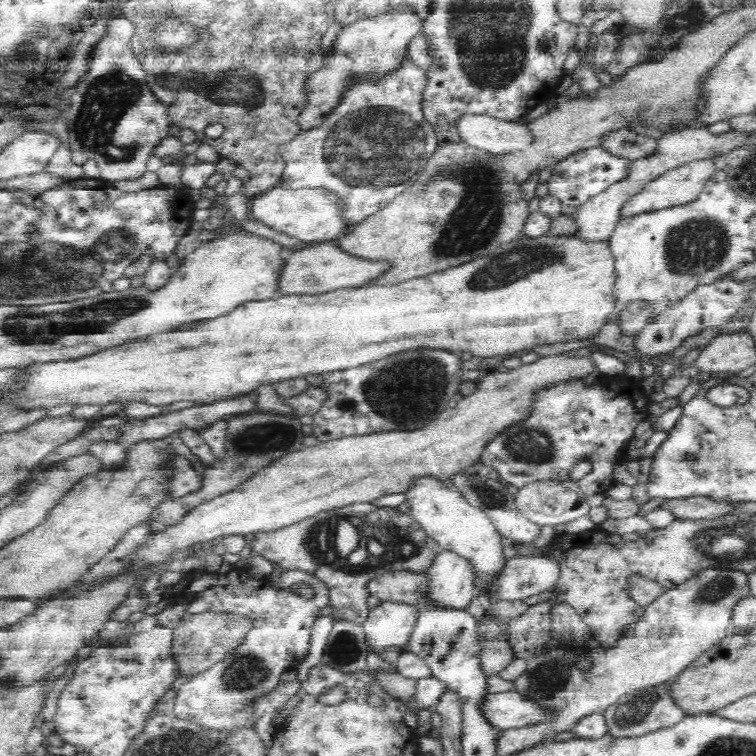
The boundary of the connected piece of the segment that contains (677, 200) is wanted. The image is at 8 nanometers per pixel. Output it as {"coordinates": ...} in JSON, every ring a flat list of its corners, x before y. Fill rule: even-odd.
{"coordinates":[[708,157,702,160,687,162,682,166,666,171,658,176,658,178,651,180,642,190,638,191,638,194,632,196,630,200,627,200,622,208,621,216,641,214,647,211,662,209,663,207,675,206,675,204,686,204,686,202,694,200,704,190,706,183,713,177,718,167,712,157]]}

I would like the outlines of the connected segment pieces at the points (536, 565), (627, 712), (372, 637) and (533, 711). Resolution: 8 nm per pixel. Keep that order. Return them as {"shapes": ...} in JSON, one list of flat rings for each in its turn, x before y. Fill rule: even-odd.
{"shapes":[[[547,554,540,555,516,555,506,563,501,577,497,578,495,596,499,600,518,600,528,598,530,595,554,588,558,584,561,575,560,563]],[[677,676,664,680,658,685,651,685,644,689,634,690,623,695,617,703,610,705,603,715,608,727,608,733,618,738,648,734,666,726,674,726,686,718,687,710,684,710,673,695,672,688,676,684]],[[382,601,382,603,366,614,364,622,361,622,364,629,364,640,369,650,381,653,388,648,399,648,408,642,412,628,414,628,418,617,418,610,414,605,401,602]],[[514,691,488,693,476,707,495,733,500,733,500,730,506,728,528,726,546,718,538,705,532,705,532,701]]]}

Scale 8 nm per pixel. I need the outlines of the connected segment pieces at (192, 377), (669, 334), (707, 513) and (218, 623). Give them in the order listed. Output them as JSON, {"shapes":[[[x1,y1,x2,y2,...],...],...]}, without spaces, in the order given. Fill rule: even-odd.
{"shapes":[[[578,230,572,234,551,234,544,232,540,236,528,236,521,233,518,238,510,240,510,242,502,242,494,252,485,254,452,266,450,268,441,269,422,277,410,278,404,282,396,282,394,284,371,284,367,283,358,286,346,286,337,289,328,290,318,294,286,294,280,298,270,298,270,300,262,300,262,302,246,302,238,308,234,308,230,314,220,316,220,318,212,318,198,321,188,321,179,325,174,330,164,330,164,332,154,332,142,338,137,338,121,345,116,345,96,354,79,358,75,361,49,362,42,363,35,368,35,373,31,376,29,383,25,389,14,391,14,394,6,396,6,400,16,400,16,403,24,409,31,407,56,407,57,405,76,402,77,405,82,404,100,404,106,405,112,401,121,401,126,404,127,401,145,401,155,406,170,405,180,400,197,401,199,404,212,403,228,397,235,397,242,394,253,395,255,389,261,384,277,383,286,379,304,377,306,374,329,373,334,370,346,370,354,368,370,362,378,362,382,358,400,354,400,352,410,352,410,350,422,350,422,348,430,348,430,350,445,350,453,353,461,353,468,351,475,358,488,358,502,356,512,356,520,350,528,352,534,346,540,344,554,344,555,342,568,342,568,340,592,338,598,334,598,331,608,323,616,321,617,310,617,293,614,288,617,284,619,274,616,274,615,258,611,253,609,238,600,238,599,240,588,240,582,238]],[[720,279,710,284,698,284,688,294,680,296,676,302,668,304,653,317,642,332,637,335,636,348,648,354,656,352,668,352,678,348,688,336,699,334,708,326,717,326,730,322,730,318,736,314,740,302,746,298,746,292,752,290,752,285,730,280]],[[706,497,656,499,660,501,660,507,680,520,714,520,728,515,736,507,726,503,714,503]],[[209,609,198,614,186,611,176,627,178,639,174,639,173,653,177,655,177,661,181,666,181,674,192,678,195,674,210,668,213,664,230,658,231,654,245,641,245,638,253,632,254,621,245,614]]]}

